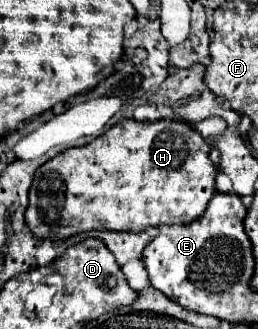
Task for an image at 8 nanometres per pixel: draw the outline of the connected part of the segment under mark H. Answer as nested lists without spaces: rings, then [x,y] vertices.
[[[122,119],[84,147],[74,147],[46,161],[34,175],[26,223],[40,239],[66,239],[90,229],[142,231],[152,225],[190,225],[202,217],[216,191],[218,169],[210,159],[210,145],[184,121]]]

